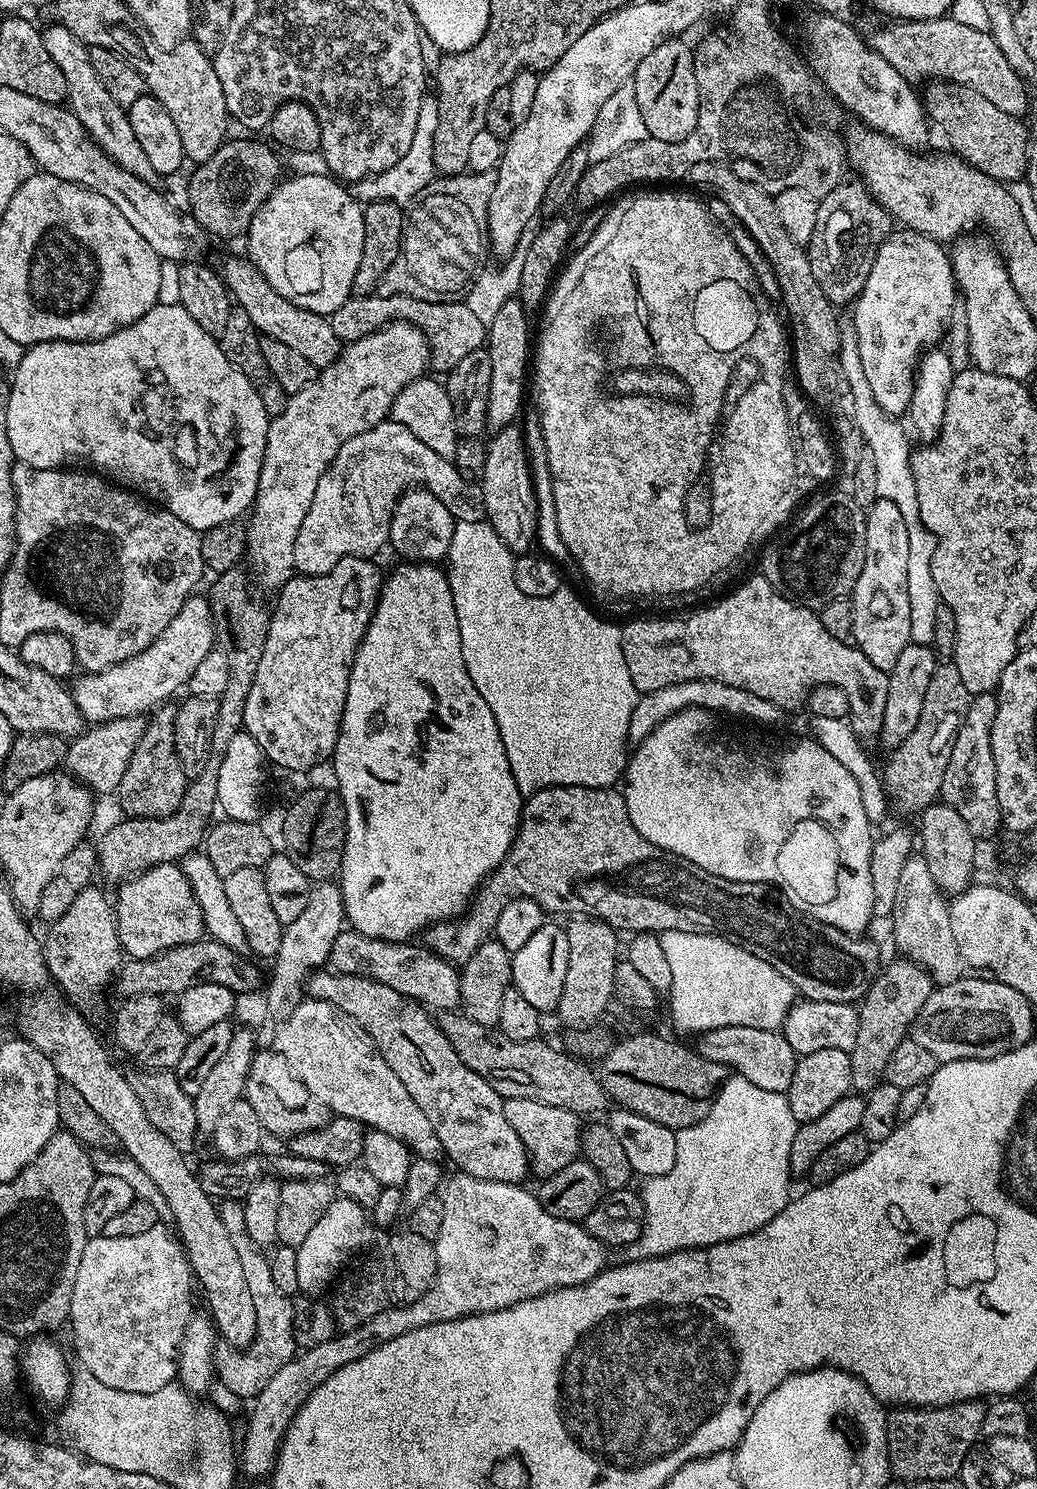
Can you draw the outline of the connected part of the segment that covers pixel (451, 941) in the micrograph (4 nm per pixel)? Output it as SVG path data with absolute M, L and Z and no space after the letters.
M558 786L539 788L531 793L523 801L520 825L506 858L502 858L500 865L476 889L467 911L459 918L431 925L423 933L423 943L429 953L463 966L470 954L474 954L474 950L478 950L478 946L493 935L502 906L518 898L538 902L545 914L572 912L568 914L583 914L605 920L621 933L659 934L678 930L721 936L770 962L770 966L774 966L774 970L778 970L778 974L795 986L797 993L806 1000L843 1004L859 1001L875 980L882 964L875 942L867 940L867 935L838 930L826 922L818 922L813 916L790 906L790 902L769 885L718 878L718 874L710 874L710 870L702 870L702 866L694 866L694 862L686 862L680 856L654 846L654 842L646 842L646 838L634 830L623 795L615 787Z

